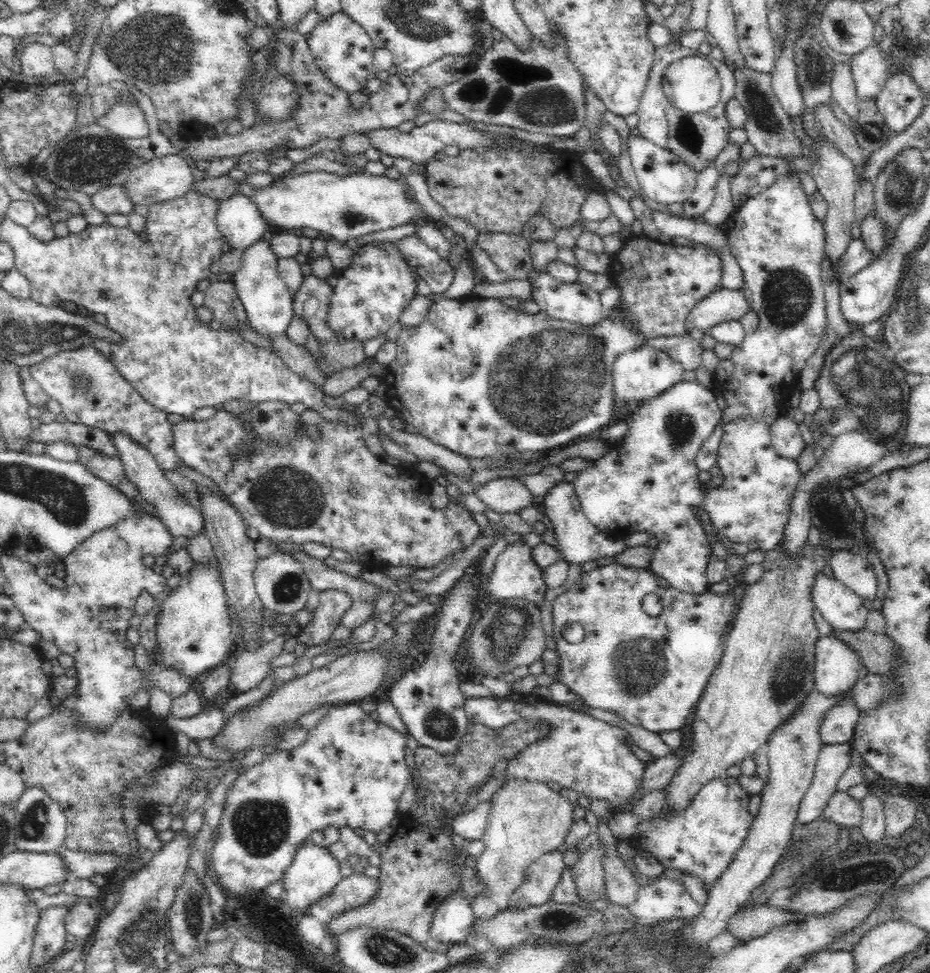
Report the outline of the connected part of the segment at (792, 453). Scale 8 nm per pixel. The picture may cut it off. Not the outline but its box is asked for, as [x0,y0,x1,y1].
[769,414,807,458]

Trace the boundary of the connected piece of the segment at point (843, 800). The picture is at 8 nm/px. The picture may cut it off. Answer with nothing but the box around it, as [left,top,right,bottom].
[823,790,862,827]

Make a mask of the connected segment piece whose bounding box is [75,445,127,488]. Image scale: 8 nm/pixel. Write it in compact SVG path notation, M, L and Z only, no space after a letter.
M76 445L75 447L78 451L79 463L83 464L96 478L116 488L127 480L127 472L118 457L102 454L86 446Z

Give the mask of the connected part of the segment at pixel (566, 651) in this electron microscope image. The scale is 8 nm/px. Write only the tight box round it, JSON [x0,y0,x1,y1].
[552,562,739,733]

